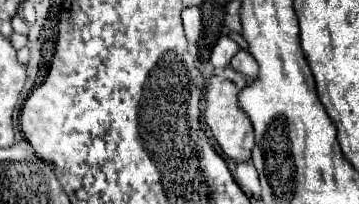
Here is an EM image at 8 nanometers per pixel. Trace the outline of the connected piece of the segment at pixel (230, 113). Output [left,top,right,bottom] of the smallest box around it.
[203,67,253,163]

